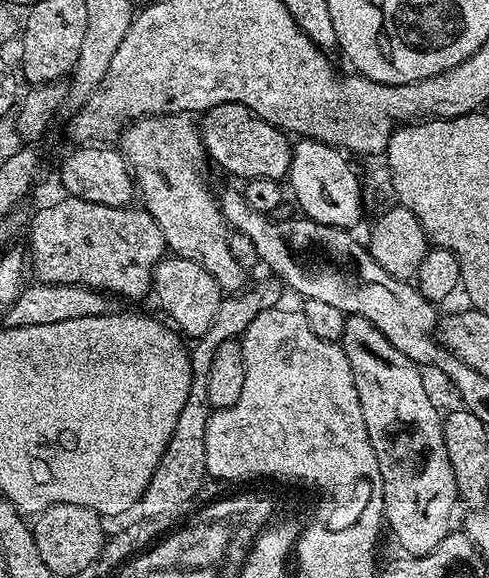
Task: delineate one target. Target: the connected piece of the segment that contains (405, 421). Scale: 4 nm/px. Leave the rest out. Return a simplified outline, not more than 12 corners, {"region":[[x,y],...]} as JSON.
{"region":[[359,315],[340,346],[407,556],[460,503],[419,364]]}

